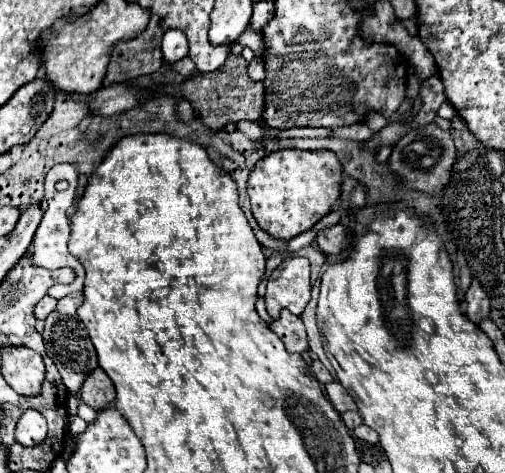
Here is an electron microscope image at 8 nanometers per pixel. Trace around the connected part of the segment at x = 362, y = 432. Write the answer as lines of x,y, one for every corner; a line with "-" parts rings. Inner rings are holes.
361,424
361,426
357,426
357,428
353,430
353,434
355,434
357,438
361,438
361,440
365,440
365,442
369,442
369,444
375,444
375,442
377,442
377,432
375,432
373,428
369,428
369,426
365,426
365,424

